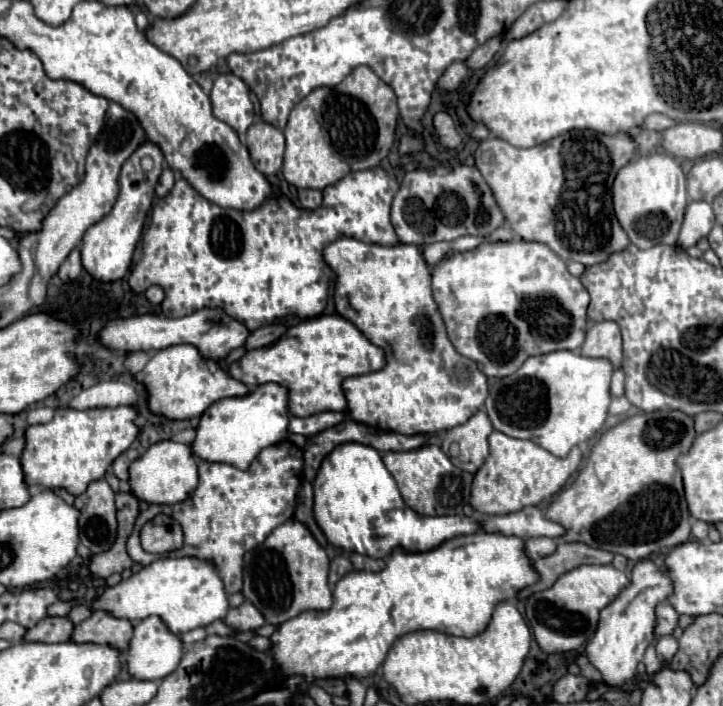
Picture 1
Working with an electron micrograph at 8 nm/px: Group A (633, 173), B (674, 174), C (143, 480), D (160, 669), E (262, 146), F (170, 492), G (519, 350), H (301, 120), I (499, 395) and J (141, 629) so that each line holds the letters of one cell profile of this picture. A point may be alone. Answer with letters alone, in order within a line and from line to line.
A B
C F
D J
E
G
H
I

